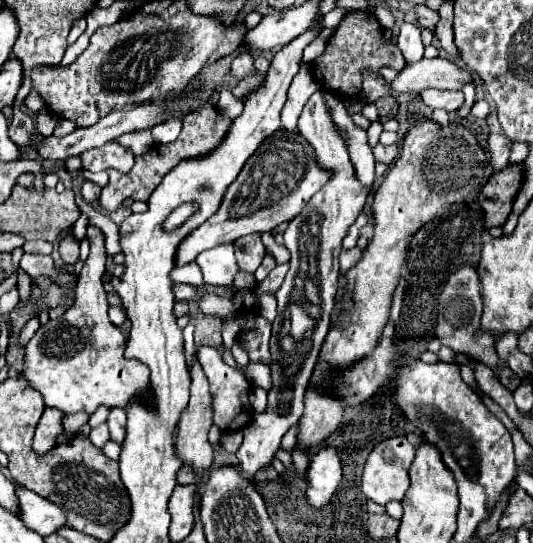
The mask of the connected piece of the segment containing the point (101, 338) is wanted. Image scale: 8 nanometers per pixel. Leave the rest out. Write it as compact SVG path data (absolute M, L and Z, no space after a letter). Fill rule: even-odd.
M88 226L86 240L90 242L90 256L84 262L80 272L80 280L76 286L76 304L60 318L42 326L26 346L26 366L24 378L32 388L36 388L44 396L44 404L58 408L62 412L86 412L94 414L98 406L106 408L126 408L130 402L146 402L152 406L152 390L150 390L150 370L142 366L138 360L126 360L124 348L126 338L108 318L108 294L102 284L102 276L106 272L106 252L104 252L104 234L96 226Z

